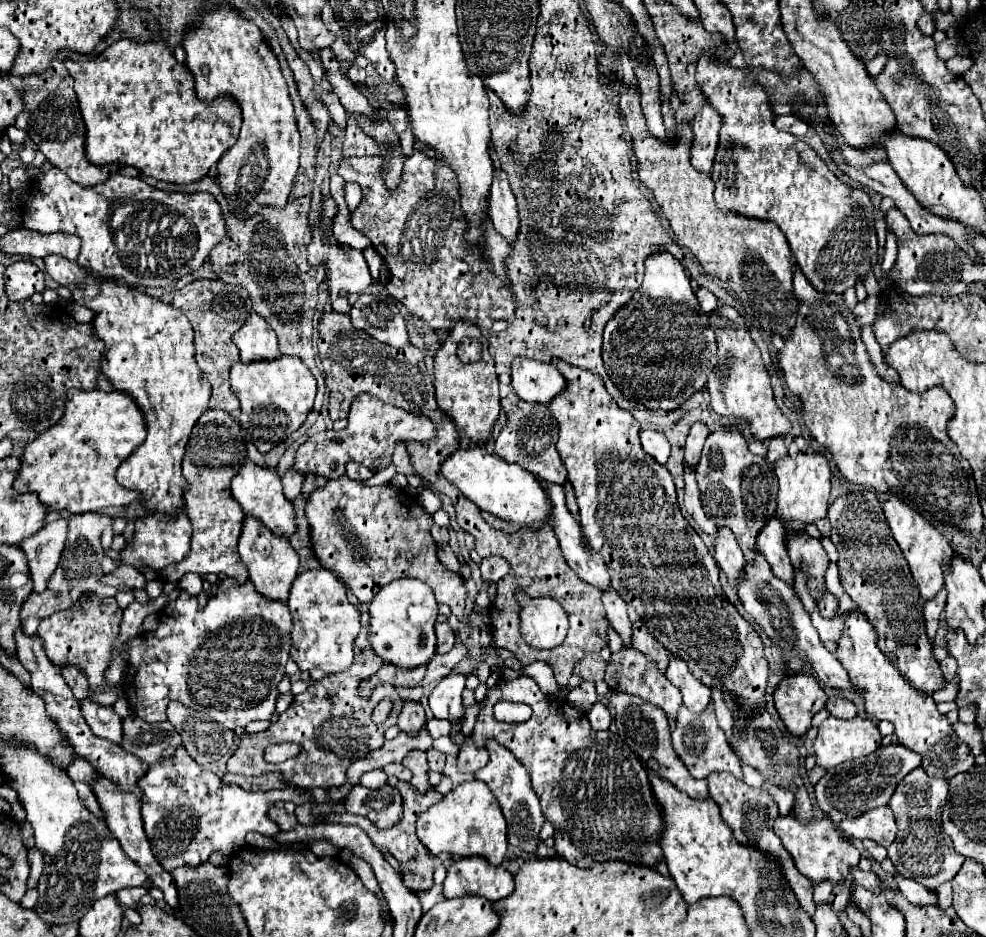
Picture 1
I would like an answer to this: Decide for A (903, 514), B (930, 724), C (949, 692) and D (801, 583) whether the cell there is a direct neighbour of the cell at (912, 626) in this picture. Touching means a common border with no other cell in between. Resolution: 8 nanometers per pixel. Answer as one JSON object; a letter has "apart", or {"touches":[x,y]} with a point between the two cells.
{"A":{"touches":[901,552]},"B":{"touches":[888,656]},"C":{"touches":[939,689]},"D":"apart"}

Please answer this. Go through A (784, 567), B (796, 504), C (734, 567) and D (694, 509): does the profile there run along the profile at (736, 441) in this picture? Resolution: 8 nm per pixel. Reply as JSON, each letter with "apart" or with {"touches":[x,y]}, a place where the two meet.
{"A":{"touches":[761,529]},"B":{"touches":[777,489]},"C":{"touches":[735,540]},"D":{"touches":[701,501]}}

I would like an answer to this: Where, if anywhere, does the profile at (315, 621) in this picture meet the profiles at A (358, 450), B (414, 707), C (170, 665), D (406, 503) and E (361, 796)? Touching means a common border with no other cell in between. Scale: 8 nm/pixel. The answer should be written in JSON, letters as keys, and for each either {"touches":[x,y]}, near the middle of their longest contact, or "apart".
{"A":"apart","B":"apart","C":{"touches":[291,629]},"D":{"touches":[333,572]},"E":"apart"}

